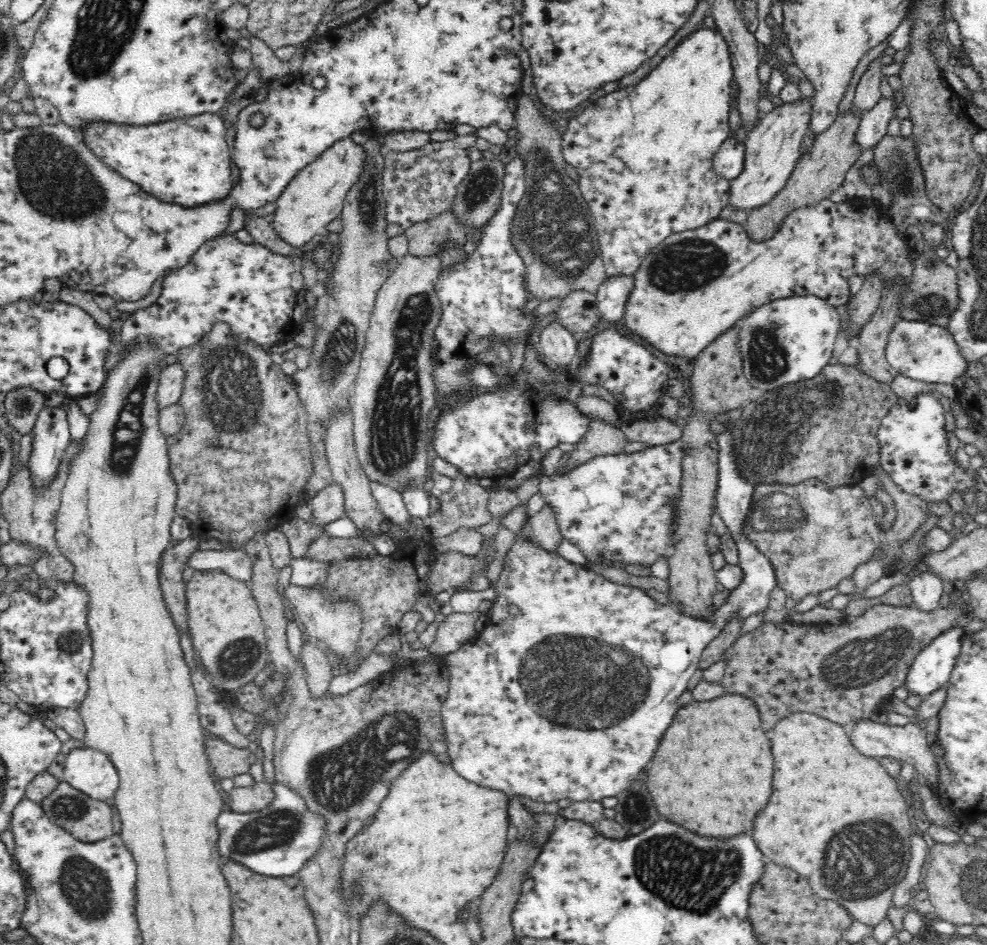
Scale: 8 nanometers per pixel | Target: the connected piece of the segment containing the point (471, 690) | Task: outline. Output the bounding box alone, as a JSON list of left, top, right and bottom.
[441,421,777,802]

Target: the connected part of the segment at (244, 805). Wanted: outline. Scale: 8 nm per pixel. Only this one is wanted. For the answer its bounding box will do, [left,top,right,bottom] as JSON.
[225,780,272,812]

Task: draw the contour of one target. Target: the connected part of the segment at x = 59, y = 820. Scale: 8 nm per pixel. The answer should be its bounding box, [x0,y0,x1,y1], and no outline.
[40,781,113,842]

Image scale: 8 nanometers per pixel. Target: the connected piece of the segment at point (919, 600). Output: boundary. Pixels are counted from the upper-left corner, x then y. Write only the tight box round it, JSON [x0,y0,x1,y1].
[906,565,946,611]

